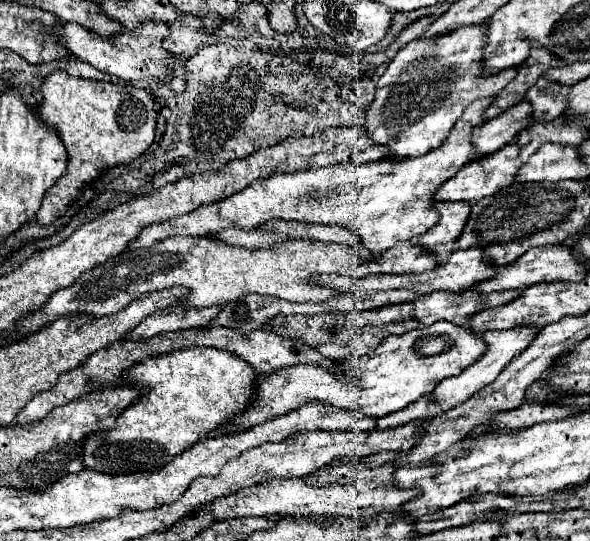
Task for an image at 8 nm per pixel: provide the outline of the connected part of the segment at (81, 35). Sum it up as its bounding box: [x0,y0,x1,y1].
[60,23,186,93]

